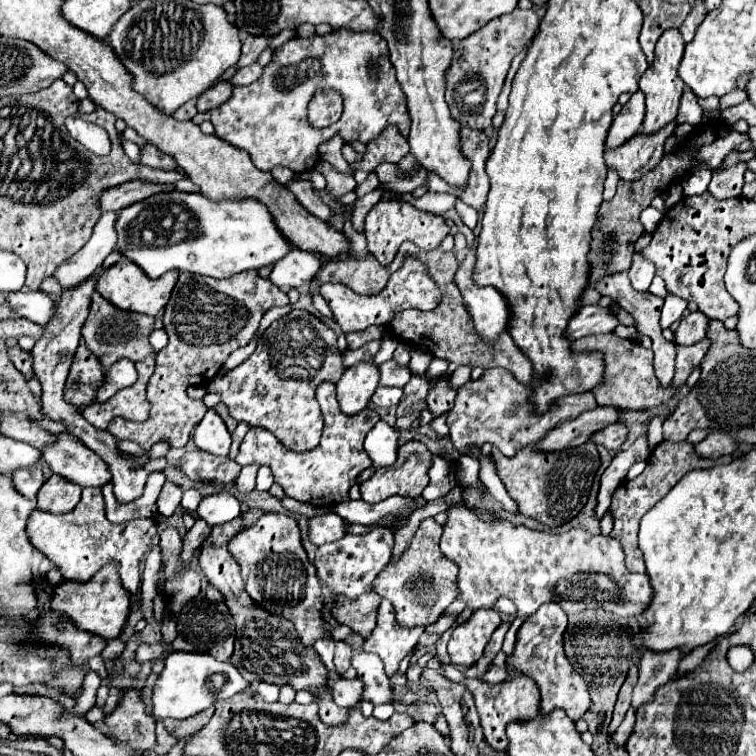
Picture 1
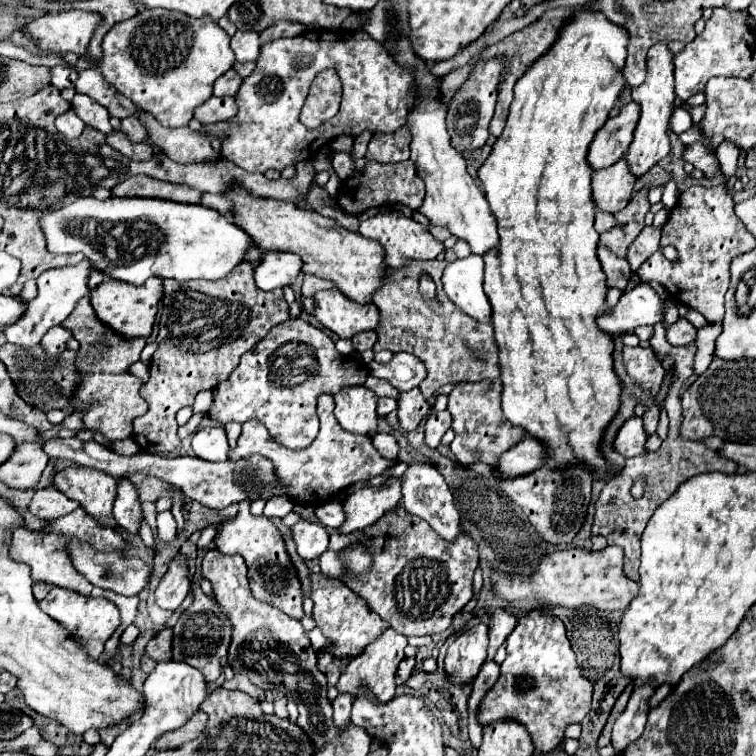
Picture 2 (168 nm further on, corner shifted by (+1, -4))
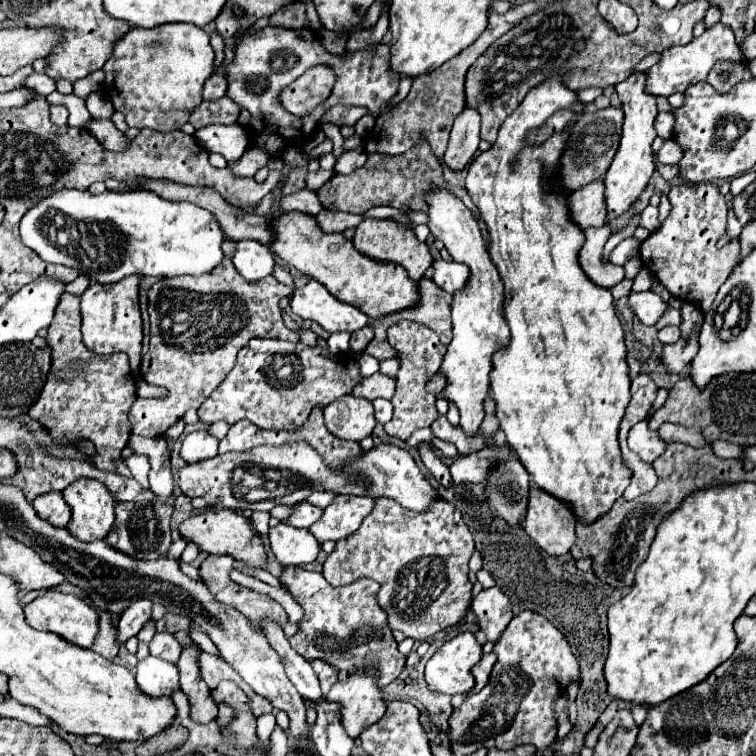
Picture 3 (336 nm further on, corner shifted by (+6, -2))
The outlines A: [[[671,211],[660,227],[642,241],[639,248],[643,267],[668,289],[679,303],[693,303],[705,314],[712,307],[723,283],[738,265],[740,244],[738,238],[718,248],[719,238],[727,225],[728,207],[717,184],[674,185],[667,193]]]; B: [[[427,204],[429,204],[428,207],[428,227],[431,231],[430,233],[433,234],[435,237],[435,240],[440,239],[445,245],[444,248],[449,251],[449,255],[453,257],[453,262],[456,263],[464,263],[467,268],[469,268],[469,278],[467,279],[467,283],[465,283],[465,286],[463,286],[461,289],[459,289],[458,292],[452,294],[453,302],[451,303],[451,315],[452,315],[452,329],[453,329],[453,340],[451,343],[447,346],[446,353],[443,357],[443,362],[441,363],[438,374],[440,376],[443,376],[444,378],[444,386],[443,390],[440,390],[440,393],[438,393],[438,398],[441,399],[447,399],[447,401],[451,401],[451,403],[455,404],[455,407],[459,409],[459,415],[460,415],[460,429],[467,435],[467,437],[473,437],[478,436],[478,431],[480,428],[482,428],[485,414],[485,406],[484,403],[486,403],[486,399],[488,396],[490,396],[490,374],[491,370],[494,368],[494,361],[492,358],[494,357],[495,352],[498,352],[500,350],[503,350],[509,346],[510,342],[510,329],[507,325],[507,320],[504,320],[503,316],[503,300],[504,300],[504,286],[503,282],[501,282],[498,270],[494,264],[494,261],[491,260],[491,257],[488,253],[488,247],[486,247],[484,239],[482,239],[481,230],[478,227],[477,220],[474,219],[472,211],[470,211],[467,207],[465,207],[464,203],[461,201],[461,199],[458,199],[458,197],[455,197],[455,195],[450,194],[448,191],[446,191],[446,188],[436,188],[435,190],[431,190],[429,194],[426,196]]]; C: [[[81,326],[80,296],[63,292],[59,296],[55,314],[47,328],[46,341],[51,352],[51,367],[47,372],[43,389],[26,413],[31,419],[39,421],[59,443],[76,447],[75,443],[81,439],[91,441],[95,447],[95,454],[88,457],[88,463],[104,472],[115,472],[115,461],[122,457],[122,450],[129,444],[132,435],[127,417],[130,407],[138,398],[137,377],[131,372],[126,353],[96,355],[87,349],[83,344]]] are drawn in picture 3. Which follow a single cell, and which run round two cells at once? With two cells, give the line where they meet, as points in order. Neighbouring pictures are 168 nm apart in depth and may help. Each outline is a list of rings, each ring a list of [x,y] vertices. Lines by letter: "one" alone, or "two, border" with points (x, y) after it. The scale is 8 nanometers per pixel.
A: one
B: one
C: one

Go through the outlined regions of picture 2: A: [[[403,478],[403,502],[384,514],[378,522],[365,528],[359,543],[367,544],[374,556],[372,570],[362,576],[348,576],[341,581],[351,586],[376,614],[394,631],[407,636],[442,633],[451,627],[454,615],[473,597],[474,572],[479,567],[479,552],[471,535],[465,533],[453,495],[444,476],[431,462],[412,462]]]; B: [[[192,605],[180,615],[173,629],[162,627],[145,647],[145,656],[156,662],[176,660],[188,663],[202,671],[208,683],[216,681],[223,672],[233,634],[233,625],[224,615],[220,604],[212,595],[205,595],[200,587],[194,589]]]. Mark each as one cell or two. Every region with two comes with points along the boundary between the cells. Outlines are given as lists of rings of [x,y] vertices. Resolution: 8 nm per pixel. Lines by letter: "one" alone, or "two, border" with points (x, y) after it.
A: two, border (402, 505), (409, 513), (415, 514), (426, 521), (445, 541), (454, 541), (464, 531)
B: two, border (173, 629), (170, 643), (172, 659)

